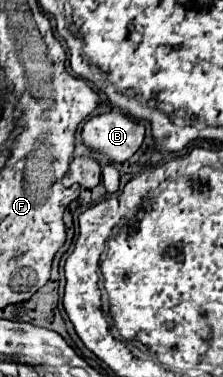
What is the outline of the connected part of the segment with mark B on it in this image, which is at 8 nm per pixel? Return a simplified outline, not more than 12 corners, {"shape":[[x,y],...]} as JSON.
{"shape":[[118,109],[92,117],[82,139],[92,153],[128,161],[144,125]]}

